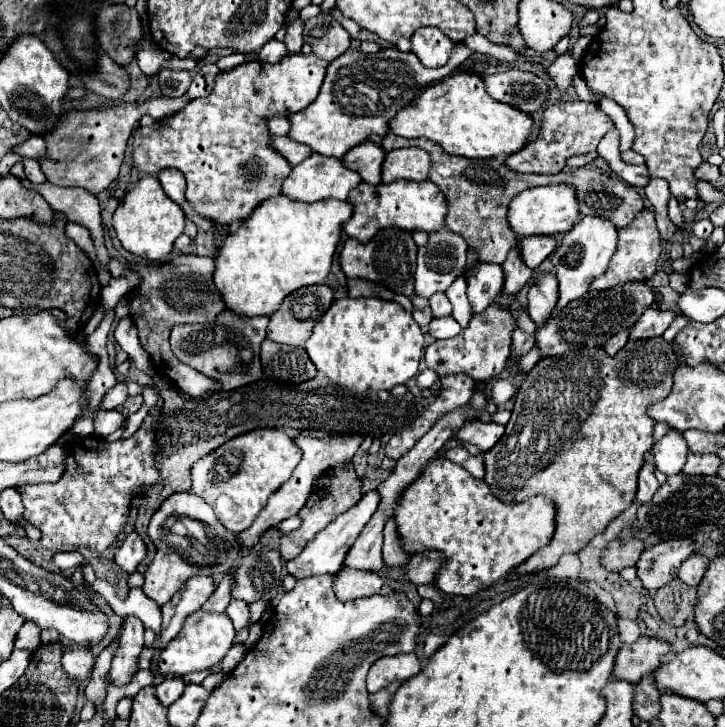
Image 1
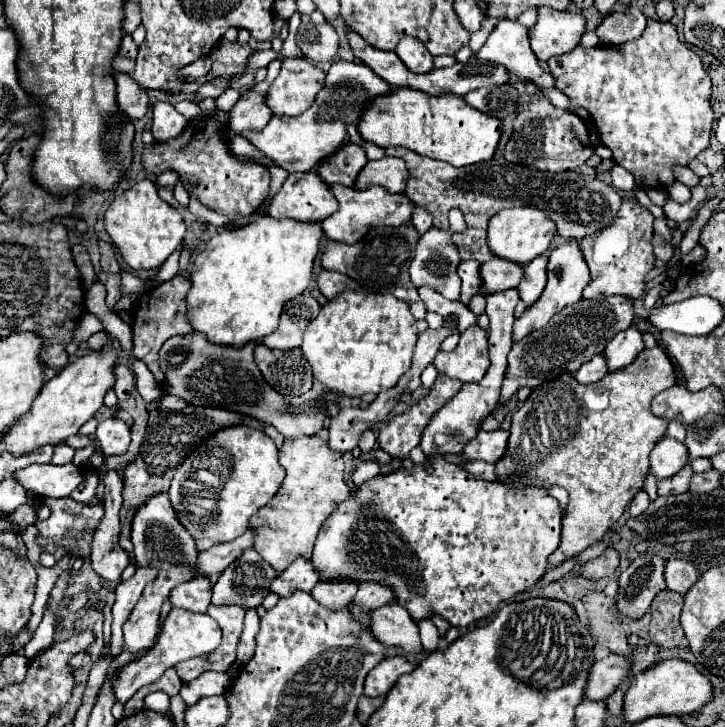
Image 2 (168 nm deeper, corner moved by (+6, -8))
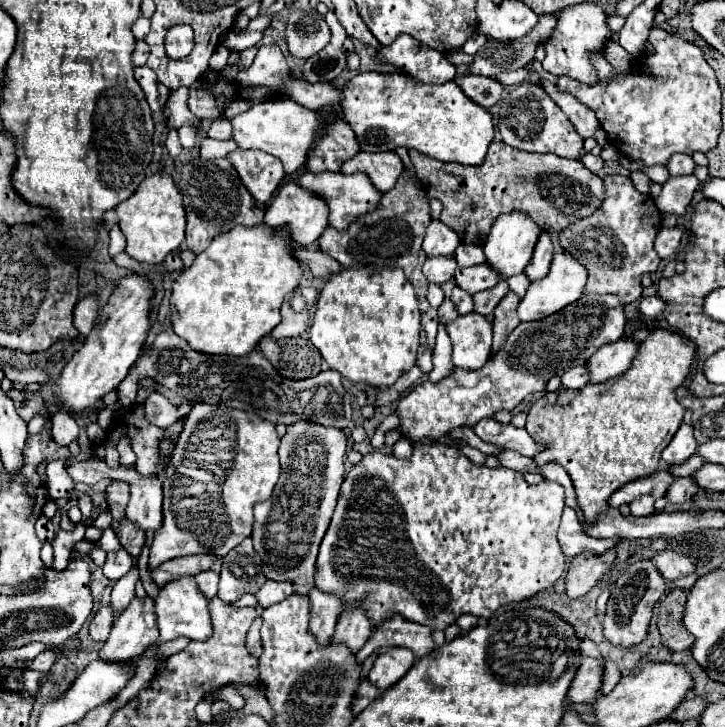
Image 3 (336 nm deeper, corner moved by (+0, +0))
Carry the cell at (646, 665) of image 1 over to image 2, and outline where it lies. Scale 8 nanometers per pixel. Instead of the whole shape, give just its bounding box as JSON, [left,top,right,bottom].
[584,654,630,700]

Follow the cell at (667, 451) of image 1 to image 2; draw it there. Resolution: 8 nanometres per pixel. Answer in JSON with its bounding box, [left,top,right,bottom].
[650,436,690,480]

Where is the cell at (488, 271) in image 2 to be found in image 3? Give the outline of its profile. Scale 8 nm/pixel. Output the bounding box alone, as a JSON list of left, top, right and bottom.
[454,262,502,294]

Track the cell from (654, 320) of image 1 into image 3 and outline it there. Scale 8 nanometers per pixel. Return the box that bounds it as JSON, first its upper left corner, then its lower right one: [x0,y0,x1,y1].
[588,336,640,382]

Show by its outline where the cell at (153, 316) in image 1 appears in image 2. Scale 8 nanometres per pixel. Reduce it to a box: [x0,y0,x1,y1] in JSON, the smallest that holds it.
[132,276,192,382]

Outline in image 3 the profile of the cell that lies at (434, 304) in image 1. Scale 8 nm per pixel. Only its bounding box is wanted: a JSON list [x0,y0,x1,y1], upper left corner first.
[422,258,456,286]

